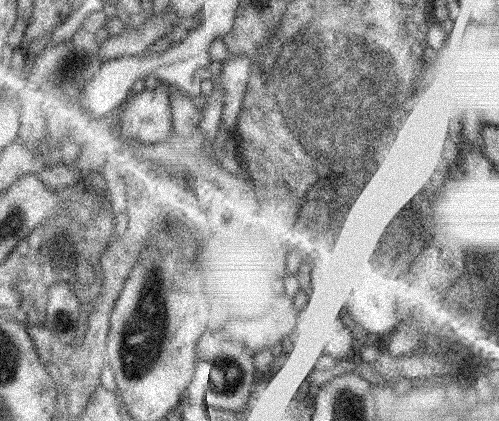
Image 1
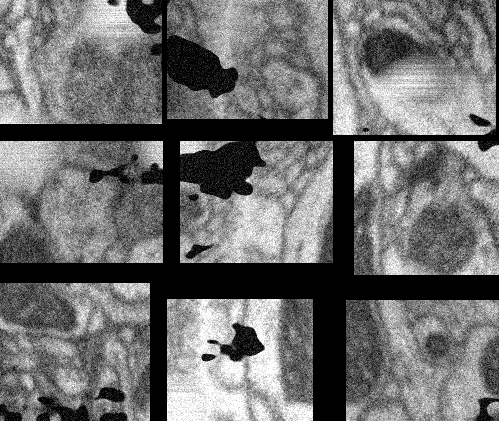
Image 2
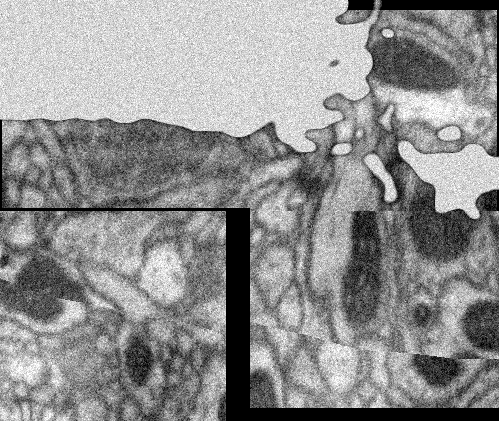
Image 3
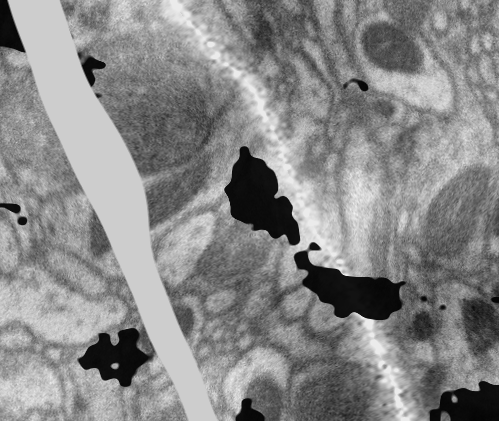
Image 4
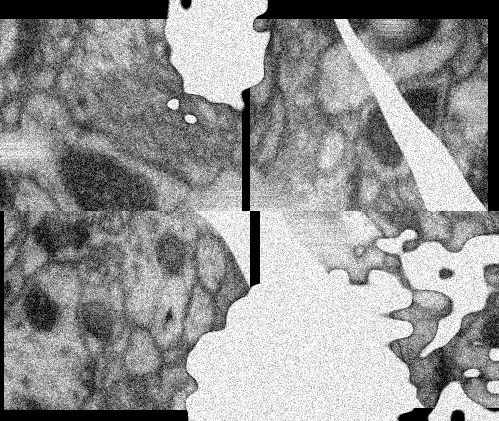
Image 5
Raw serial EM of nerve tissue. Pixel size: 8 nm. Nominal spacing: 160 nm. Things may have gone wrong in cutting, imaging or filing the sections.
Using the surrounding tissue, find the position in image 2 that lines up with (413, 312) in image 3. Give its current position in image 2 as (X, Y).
(416, 347)

